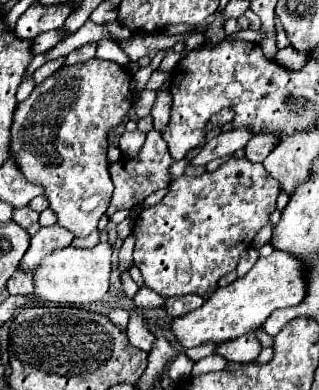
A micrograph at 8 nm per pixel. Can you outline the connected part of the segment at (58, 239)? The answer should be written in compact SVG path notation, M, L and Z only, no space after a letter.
M59 225L41 227L39 233L35 237L31 237L31 247L27 249L19 269L33 273L37 269L37 263L41 263L41 259L45 259L45 255L51 255L53 251L71 245L74 238L73 233Z

